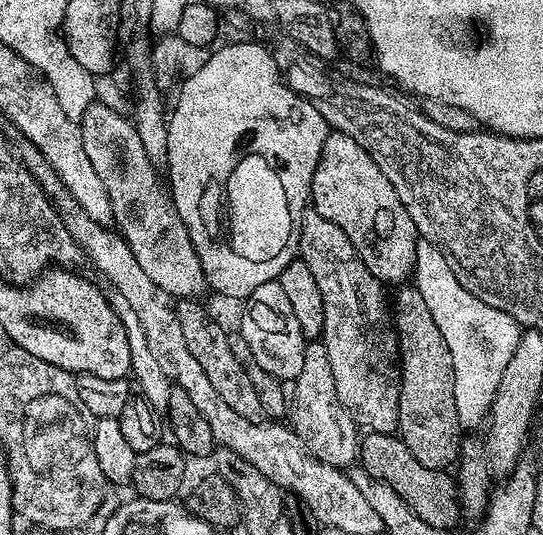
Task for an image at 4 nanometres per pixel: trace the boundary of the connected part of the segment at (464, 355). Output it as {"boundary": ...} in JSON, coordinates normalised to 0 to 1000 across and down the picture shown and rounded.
{"boundary":[[[772,452],[759,521],[773,548],[781,548],[796,594],[803,598],[810,622],[818,622],[825,660],[832,660],[840,772],[847,779],[847,794],[855,802],[886,800],[897,789],[921,705],[928,705],[928,690],[943,660],[950,660],[959,609],[936,585],[906,578],[906,570],[891,570],[884,555],[869,555],[869,548],[840,525],[812,465],[797,454]]]}

